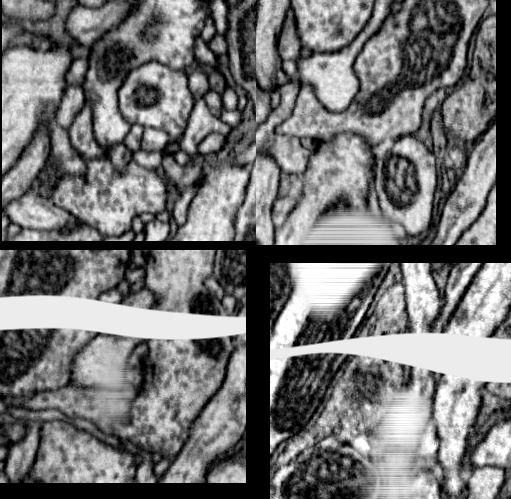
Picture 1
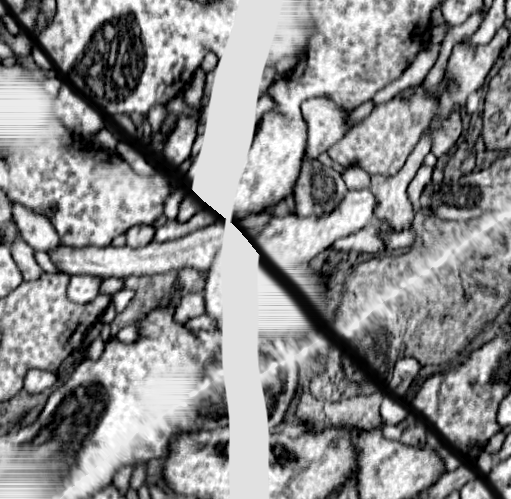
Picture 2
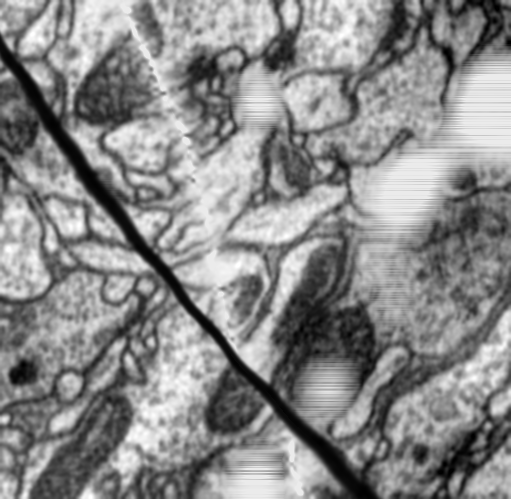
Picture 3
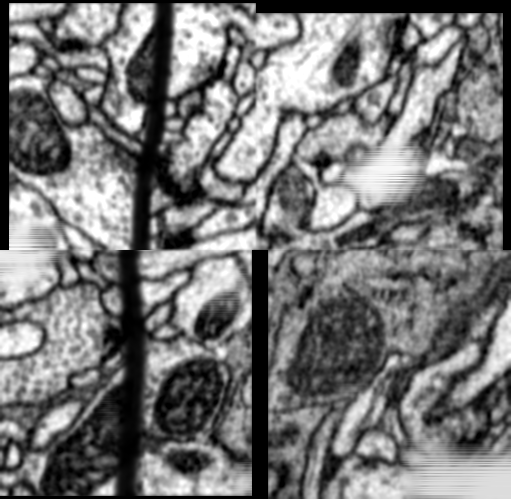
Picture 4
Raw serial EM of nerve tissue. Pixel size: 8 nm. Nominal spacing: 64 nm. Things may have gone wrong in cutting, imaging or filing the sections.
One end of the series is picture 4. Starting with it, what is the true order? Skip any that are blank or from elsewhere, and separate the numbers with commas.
4, 2, 3, 1

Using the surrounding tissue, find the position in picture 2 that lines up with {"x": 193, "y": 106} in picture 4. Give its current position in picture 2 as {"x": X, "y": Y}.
{"x": 166, "y": 121}

